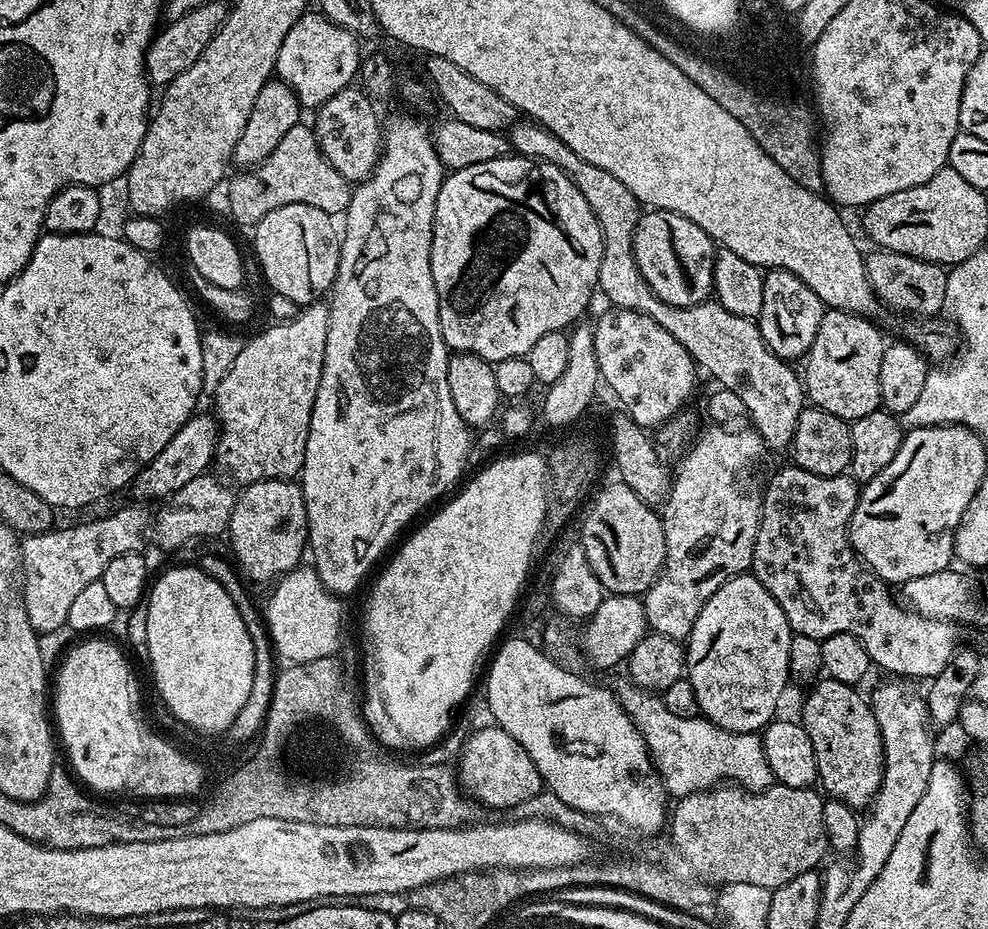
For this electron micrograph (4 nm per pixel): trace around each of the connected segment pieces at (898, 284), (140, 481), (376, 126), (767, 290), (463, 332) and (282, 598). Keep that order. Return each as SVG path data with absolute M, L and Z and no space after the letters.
M872 250L864 257L864 273L883 307L885 304L896 312L905 312L908 318L936 318L943 313L948 277L945 265L919 260L901 252Z
M192 415L184 423L182 430L178 430L178 434L174 434L174 438L170 438L170 442L166 442L162 454L158 454L158 458L154 458L154 462L150 462L132 479L130 492L136 495L133 497L137 501L163 501L165 498L173 496L178 490L182 490L182 486L186 486L186 482L194 482L194 478L205 475L213 467L216 459L218 425L215 415L200 415Z
M349 86L338 90L334 98L330 98L320 108L315 109L316 124L314 131L316 141L330 166L342 174L348 183L355 186L376 169L380 160L382 147L382 120L376 117L373 97L360 86Z
M769 269L763 275L763 280L762 308L758 317L760 337L779 360L796 362L796 359L799 361L807 357L814 342L814 334L818 334L818 326L822 326L826 311L823 302L801 279L789 271Z
M509 154L502 158L494 158L494 162L478 162L478 166L458 168L445 175L438 190L438 202L434 210L430 270L434 274L438 290L442 338L453 353L473 352L475 356L480 356L489 362L527 356L530 346L534 346L534 342L538 342L542 334L564 332L583 317L580 315L587 310L588 303L592 300L592 292L594 296L598 288L598 270L601 262L602 230L594 218L594 210L590 210L590 202L582 198L582 190L578 190L578 186L574 186L574 182L570 182L570 178L566 178L566 174L558 170L558 166L545 164L543 160L531 160L525 156Z
M297 566L275 581L276 589L268 600L268 612L266 608L266 627L275 655L293 664L333 655L340 644L340 631L344 628L341 601L328 591L322 578L318 578L315 567L304 567Z

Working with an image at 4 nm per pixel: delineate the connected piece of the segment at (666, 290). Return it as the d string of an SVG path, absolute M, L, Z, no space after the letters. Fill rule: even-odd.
M648 210L641 215L638 226L632 231L634 246L634 262L647 282L652 294L675 308L695 308L703 305L713 295L713 280L715 278L715 262L717 245L702 230L702 226L694 226L690 218L682 218L682 214Z

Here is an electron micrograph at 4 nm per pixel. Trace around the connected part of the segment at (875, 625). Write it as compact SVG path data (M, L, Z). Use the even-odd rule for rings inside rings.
M795 466L787 467L778 469L762 491L750 572L758 578L758 582L762 582L762 586L766 586L766 590L770 590L774 602L782 606L782 614L786 614L786 622L793 633L818 641L830 638L830 634L854 634L854 638L866 646L866 654L870 654L873 665L877 669L885 668L896 678L928 682L942 674L958 648L957 625L950 620L935 620L913 612L893 593L892 597L887 592L889 589L885 581L856 555L848 540L848 527L858 495L857 481L848 474L819 476Z

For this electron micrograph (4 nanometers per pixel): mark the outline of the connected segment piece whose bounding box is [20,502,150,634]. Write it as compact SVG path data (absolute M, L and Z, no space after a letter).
M131 502L125 508L120 508L117 512L112 512L109 516L104 516L101 520L92 520L89 524L80 524L77 528L53 527L46 532L28 534L20 541L20 571L22 573L22 589L24 595L24 605L29 622L37 633L56 632L68 623L70 605L74 603L74 598L85 586L90 586L90 582L98 580L101 574L110 566L114 558L122 554L131 552L143 553L144 539L150 536L150 512L143 503Z

